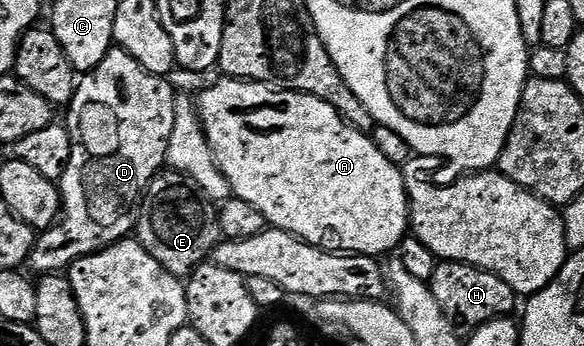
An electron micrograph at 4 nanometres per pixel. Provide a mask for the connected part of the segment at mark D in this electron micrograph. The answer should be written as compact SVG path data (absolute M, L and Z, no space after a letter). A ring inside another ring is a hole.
M114 46L94 71L86 71L80 76L77 92L67 105L67 126L73 144L71 161L59 181L63 218L59 225L36 236L27 260L30 272L37 271L38 276L64 272L76 259L101 251L112 243L120 243L136 232L142 196L148 191L150 181L166 166L171 133L175 129L179 96L169 82L166 76L143 69L131 53L119 46Z

